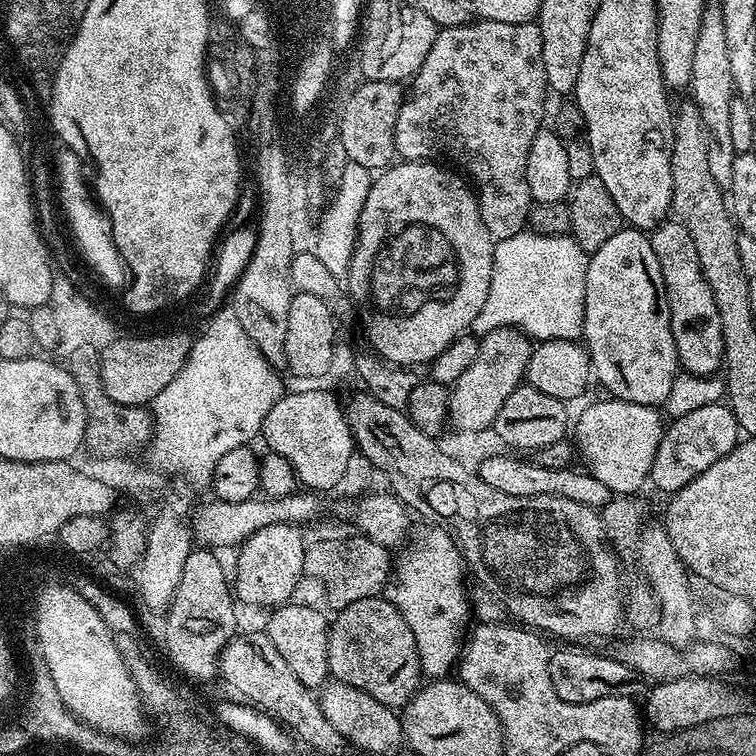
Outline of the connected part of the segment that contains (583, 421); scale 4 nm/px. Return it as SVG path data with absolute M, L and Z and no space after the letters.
M615 398L603 399L582 409L577 420L575 417L574 448L579 459L580 456L584 459L583 467L598 478L598 482L610 486L617 496L630 496L649 483L654 454L658 454L658 442L662 442L666 420L659 416L656 408Z

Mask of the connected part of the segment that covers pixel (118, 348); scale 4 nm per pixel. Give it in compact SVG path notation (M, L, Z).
M165 331L150 338L126 339L108 348L104 356L104 373L100 375L100 385L114 402L122 406L151 405L165 386L170 386L182 370L186 358L192 349L193 337L187 331Z

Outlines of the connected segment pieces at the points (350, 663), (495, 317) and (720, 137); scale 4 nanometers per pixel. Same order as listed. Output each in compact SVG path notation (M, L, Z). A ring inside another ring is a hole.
M383 595L362 598L335 615L328 630L331 679L365 691L388 708L403 709L422 684L418 650L406 618Z
M531 230L495 241L494 266L486 306L478 310L471 331L477 337L490 330L519 328L533 341L575 340L584 335L586 270L589 253L567 236L543 236Z
M709 6L704 10L704 17L694 42L694 70L690 85L691 103L698 106L702 122L706 125L706 134L710 134L710 175L718 186L727 189L734 179L734 141L730 138L730 114L734 107L732 96L737 95L734 86L734 74L730 74L730 54L726 50L726 26L722 26L722 10L719 6Z

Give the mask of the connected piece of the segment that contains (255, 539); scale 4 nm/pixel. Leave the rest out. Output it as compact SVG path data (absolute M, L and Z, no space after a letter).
M295 524L264 526L239 546L234 592L243 603L273 608L287 603L293 597L291 595L306 570L306 543L301 532Z

